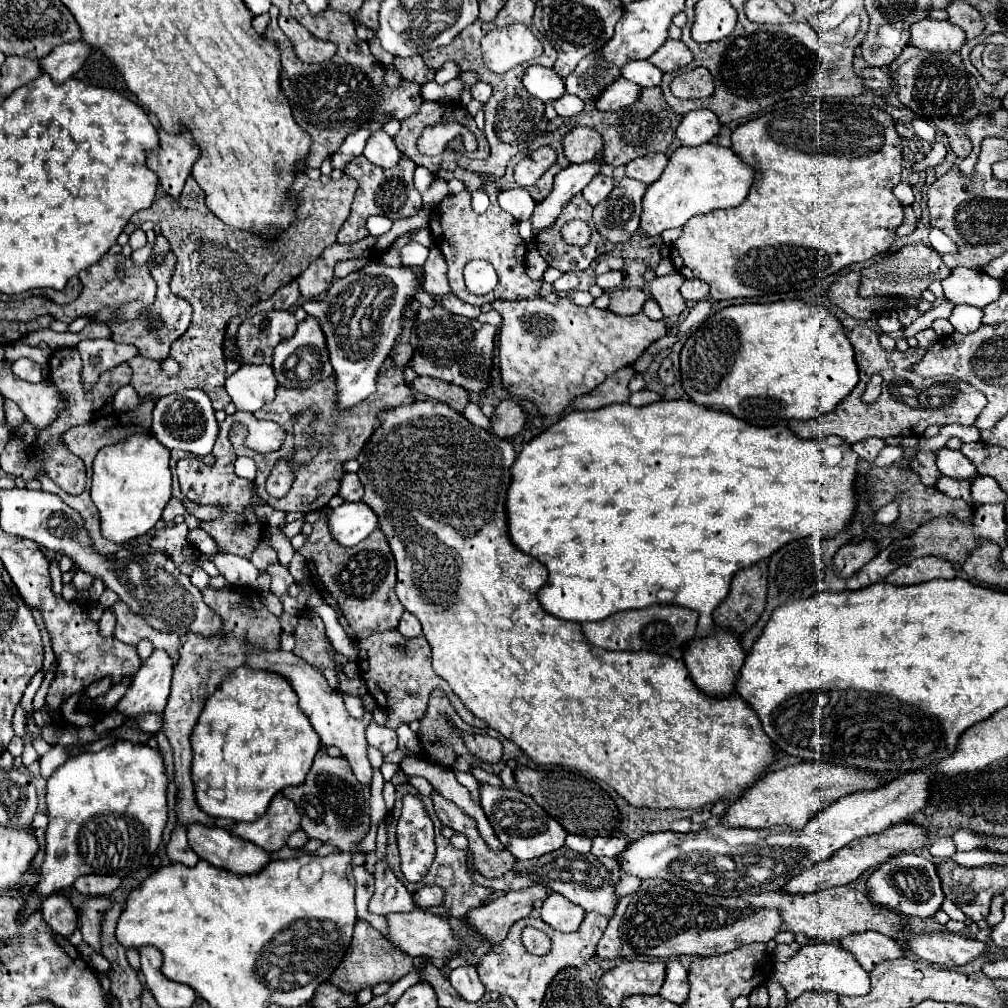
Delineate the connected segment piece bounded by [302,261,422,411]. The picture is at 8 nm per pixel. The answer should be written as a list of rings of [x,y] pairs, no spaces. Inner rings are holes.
[[[372,261],[364,269],[358,269],[342,279],[336,279],[330,285],[330,289],[326,291],[326,295],[322,295],[322,303],[308,301],[302,305],[310,315],[314,315],[316,319],[320,317],[320,327],[326,337],[330,365],[332,365],[334,377],[336,377],[336,405],[338,405],[338,409],[348,411],[376,391],[376,379],[382,373],[384,361],[388,359],[392,347],[396,345],[396,341],[402,335],[404,311],[414,301],[420,287],[422,287],[422,279],[418,277],[416,271],[412,271],[412,267],[406,267],[406,265],[388,267],[380,261]]]

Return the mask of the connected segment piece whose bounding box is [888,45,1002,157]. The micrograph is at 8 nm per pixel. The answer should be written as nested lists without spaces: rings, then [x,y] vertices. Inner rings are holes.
[[[908,45],[900,59],[890,63],[888,69],[898,85],[900,103],[912,109],[918,117],[932,121],[934,127],[948,137],[950,151],[958,157],[966,157],[970,153],[970,143],[956,127],[956,121],[976,117],[978,113],[994,113],[1002,107],[1000,99],[986,95],[976,85],[976,79],[966,71],[958,53],[918,53],[918,49]]]

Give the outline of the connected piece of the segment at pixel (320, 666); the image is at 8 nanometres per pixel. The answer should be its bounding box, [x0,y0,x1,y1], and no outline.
[294,611,338,689]

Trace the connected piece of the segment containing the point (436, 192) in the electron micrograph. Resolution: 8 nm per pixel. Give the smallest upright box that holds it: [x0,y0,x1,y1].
[422,177,448,207]

